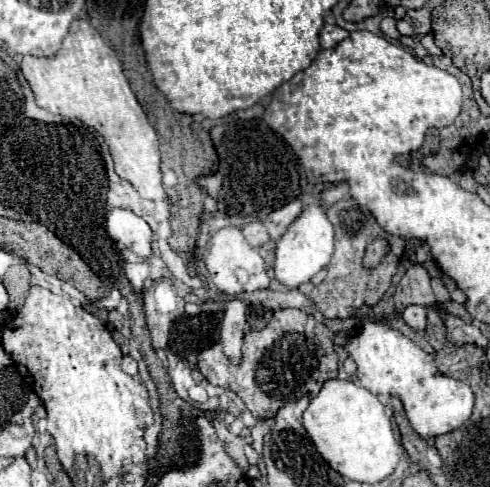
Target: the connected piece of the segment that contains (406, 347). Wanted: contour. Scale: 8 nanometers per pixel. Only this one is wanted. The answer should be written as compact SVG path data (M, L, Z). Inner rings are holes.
M386 317L362 319L360 331L354 337L350 337L344 349L358 365L356 375L360 383L376 395L382 393L398 397L404 405L412 429L422 439L446 435L458 429L470 417L474 407L474 395L470 387L462 381L442 375L436 369L434 357L424 353L414 341L410 341L406 335L394 329Z

